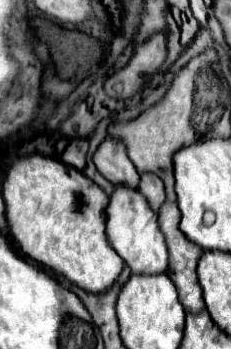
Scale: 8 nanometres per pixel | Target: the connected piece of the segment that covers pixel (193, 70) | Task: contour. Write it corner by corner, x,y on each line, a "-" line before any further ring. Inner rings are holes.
199,56
199,58
191,60
181,70
181,74
177,74
177,78
173,80
171,90
167,92
167,96
159,104
155,104
145,114
141,114
139,118
135,118
135,120
131,120
127,124
113,124
109,128
109,132
125,144
127,156
131,158
131,162
135,164
135,168
137,168
139,174
153,172
153,174
161,176
163,184
165,184
165,192
167,192
167,200
169,202
175,202
175,190
173,190
175,188
175,180
173,180
173,156
181,148
187,148
187,146
195,144
201,138
195,132
195,128
191,126
191,114
193,114
195,80
199,76
203,60
205,60
205,56

